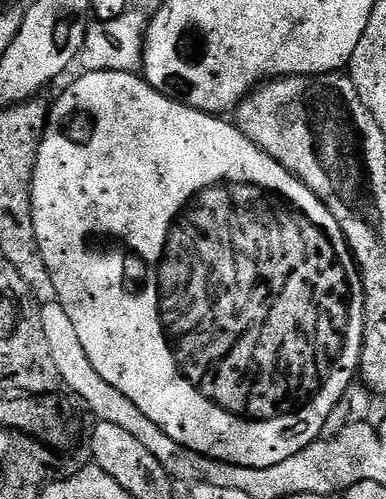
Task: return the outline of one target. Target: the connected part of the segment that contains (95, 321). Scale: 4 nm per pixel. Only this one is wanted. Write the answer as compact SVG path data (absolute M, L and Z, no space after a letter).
M82 72L79 78L70 86L70 94L66 94L59 100L58 106L62 110L83 110L90 114L94 121L94 131L90 134L87 142L73 142L70 138L65 138L62 134L47 133L42 142L38 145L38 159L34 169L34 179L30 189L30 199L32 200L32 216L34 217L34 227L36 228L36 240L42 253L44 264L52 276L52 284L56 284L57 302L68 312L68 317L72 320L72 325L76 327L76 336L80 336L80 344L84 344L84 352L88 352L88 360L92 360L92 368L116 388L116 392L124 392L152 424L156 424L176 444L184 444L196 452L206 454L209 458L219 458L232 464L241 466L251 466L252 468L268 468L272 464L280 464L280 460L288 460L288 456L296 456L304 448L308 448L313 442L319 441L323 437L322 429L326 426L326 421L334 414L334 405L346 394L346 389L350 386L350 377L355 377L359 369L360 362L357 357L349 358L346 355L346 337L350 334L350 314L361 315L366 309L366 297L362 294L362 275L358 273L358 266L354 262L354 254L350 251L350 245L346 242L344 232L340 224L336 224L336 216L328 212L328 208L312 191L296 177L288 168L284 168L272 156L268 156L248 136L244 136L238 131L237 125L233 121L222 116L205 114L199 110L193 110L185 102L177 102L174 98L164 96L160 91L154 90L146 83L145 77L137 73L125 74L124 72Z

